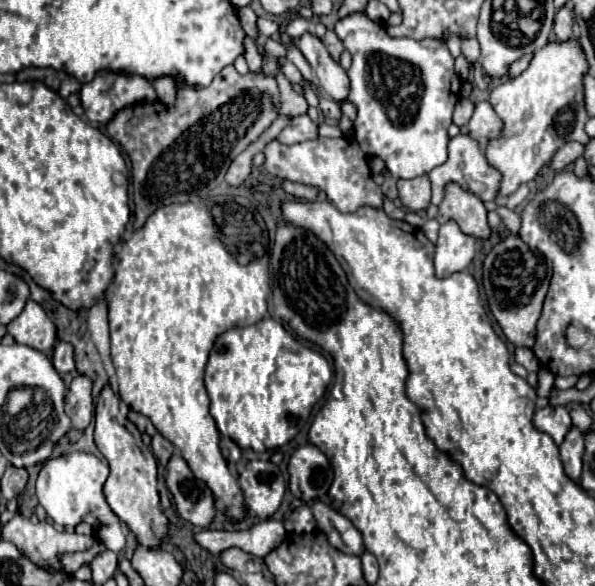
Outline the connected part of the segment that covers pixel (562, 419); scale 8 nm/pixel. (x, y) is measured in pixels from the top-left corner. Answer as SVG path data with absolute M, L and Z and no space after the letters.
M545 407L545 409L537 409L533 423L539 431L545 431L547 435L553 437L553 441L557 445L563 443L565 435L569 433L569 429L573 427L569 413L565 411L565 407Z

